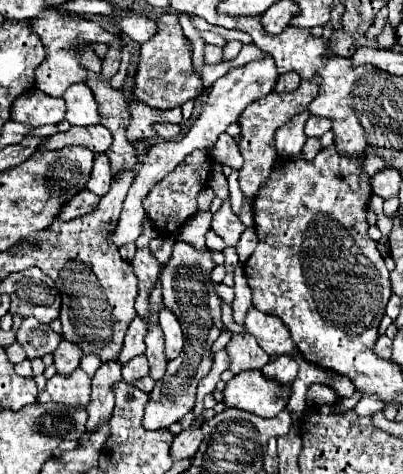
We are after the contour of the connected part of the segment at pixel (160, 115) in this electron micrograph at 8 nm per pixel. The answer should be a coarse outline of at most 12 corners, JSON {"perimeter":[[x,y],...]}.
{"perimeter":[[129,84],[127,140],[157,138],[153,124],[181,124],[181,108],[153,110],[133,96]]}

